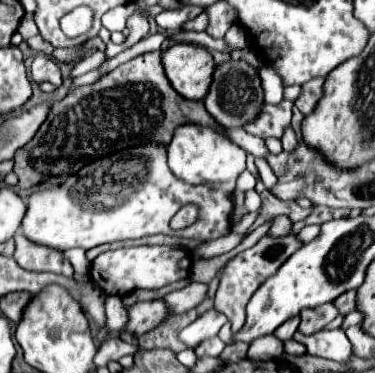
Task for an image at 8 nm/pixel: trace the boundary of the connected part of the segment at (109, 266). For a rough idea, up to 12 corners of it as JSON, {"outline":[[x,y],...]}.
{"outline":[[181,248],[99,254],[91,280],[105,294],[161,288],[189,276]]}

